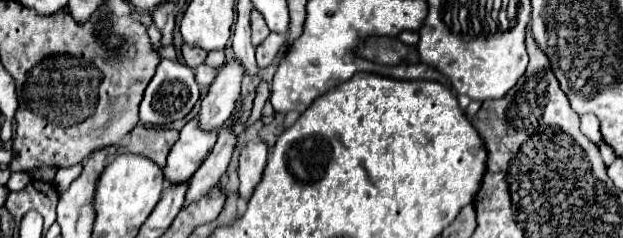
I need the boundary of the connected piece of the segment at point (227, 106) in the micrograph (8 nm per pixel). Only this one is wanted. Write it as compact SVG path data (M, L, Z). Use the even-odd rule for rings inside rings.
M238 58L228 60L220 68L214 84L210 86L206 98L202 100L200 118L202 118L202 126L206 126L206 130L220 128L222 122L226 122L226 118L230 118L230 114L234 112L236 100L240 96L240 86L242 86L244 74L246 74L246 68Z

